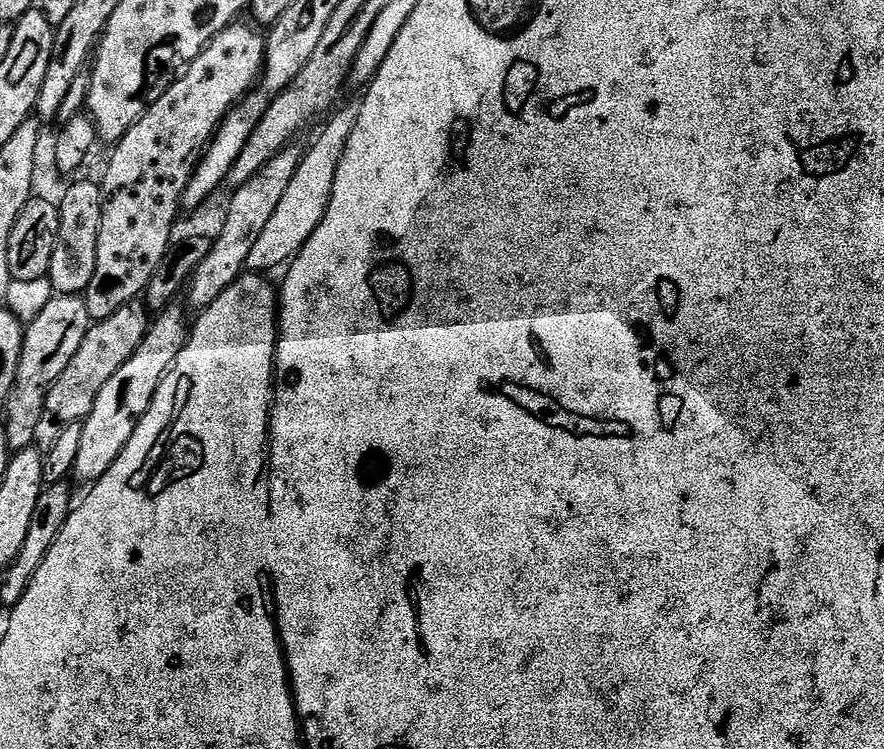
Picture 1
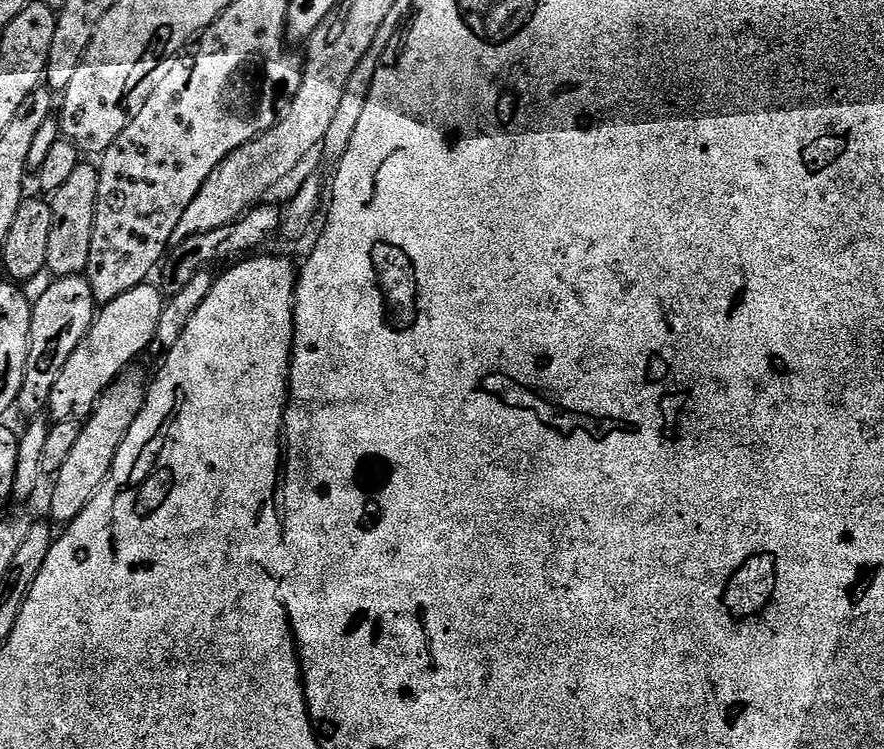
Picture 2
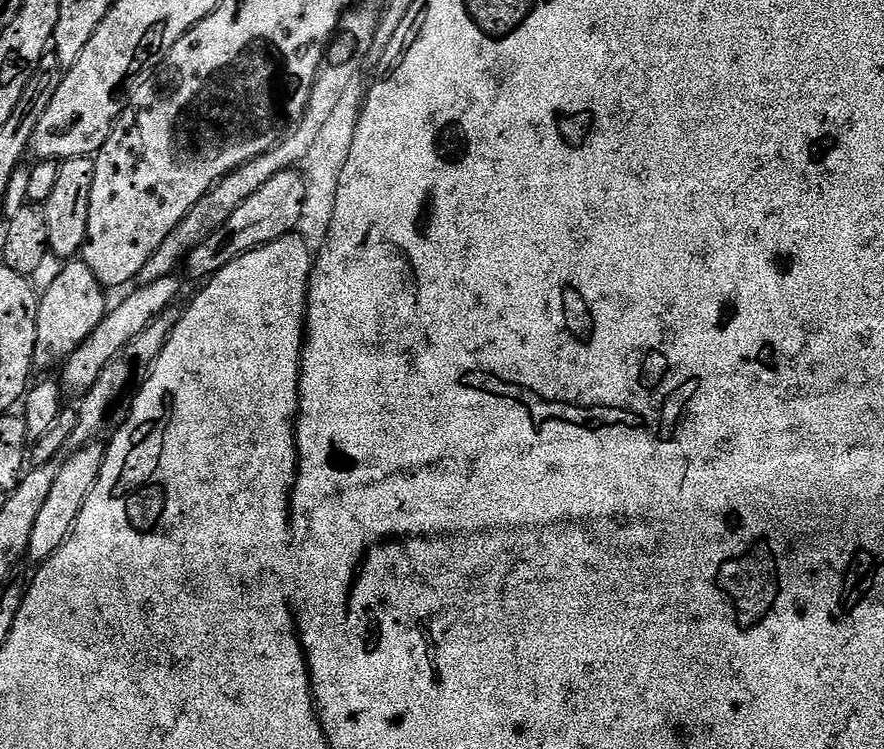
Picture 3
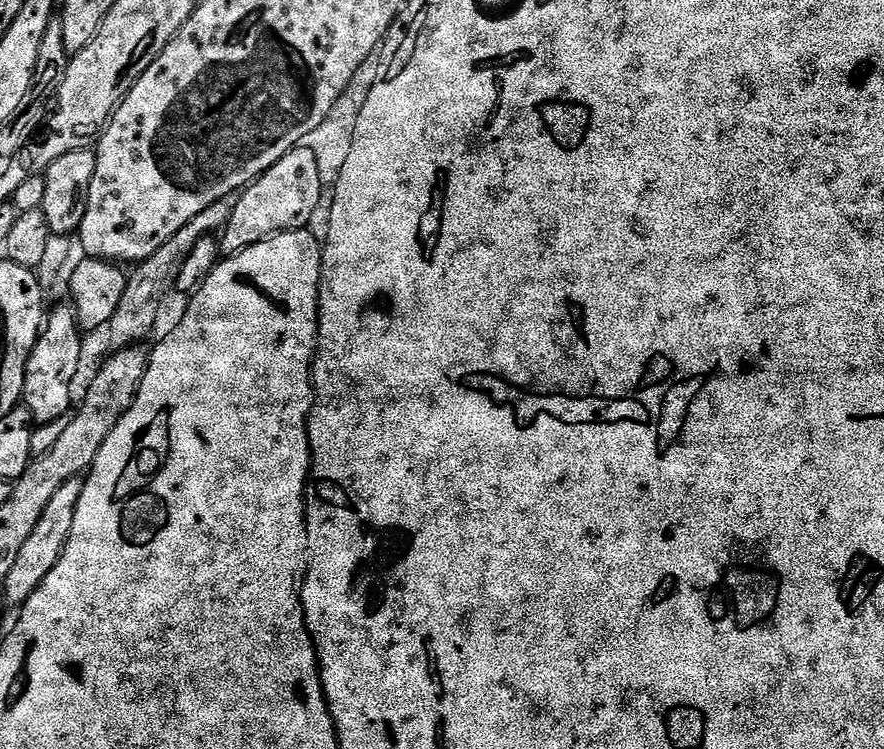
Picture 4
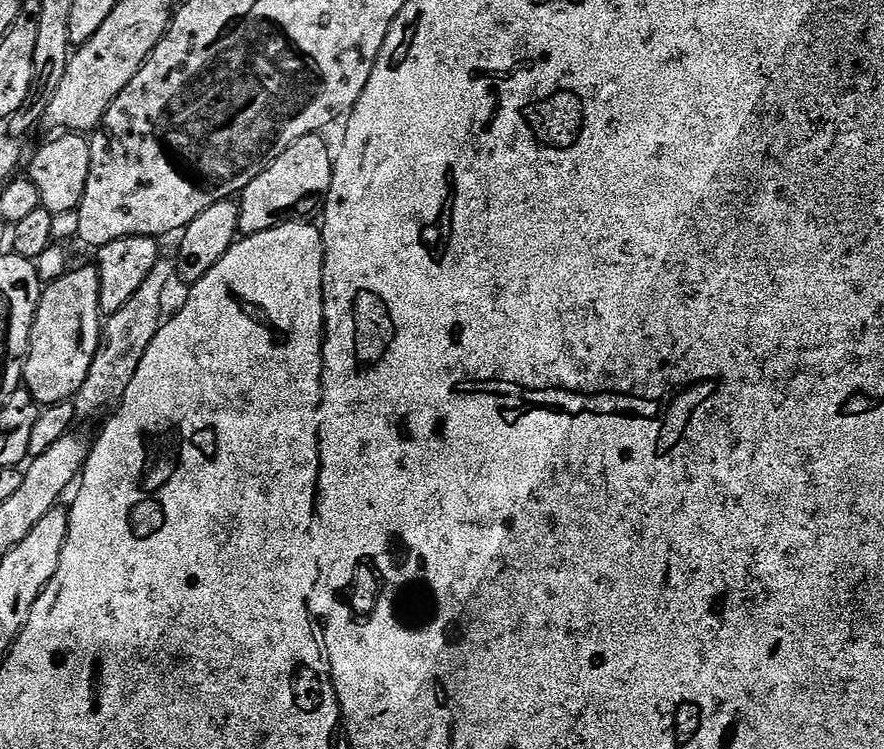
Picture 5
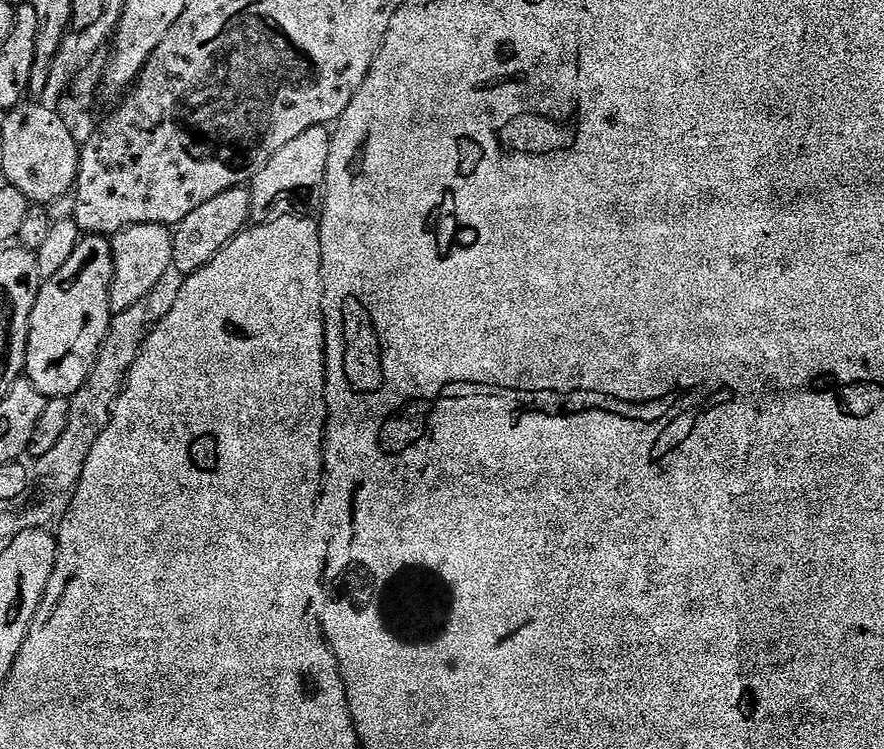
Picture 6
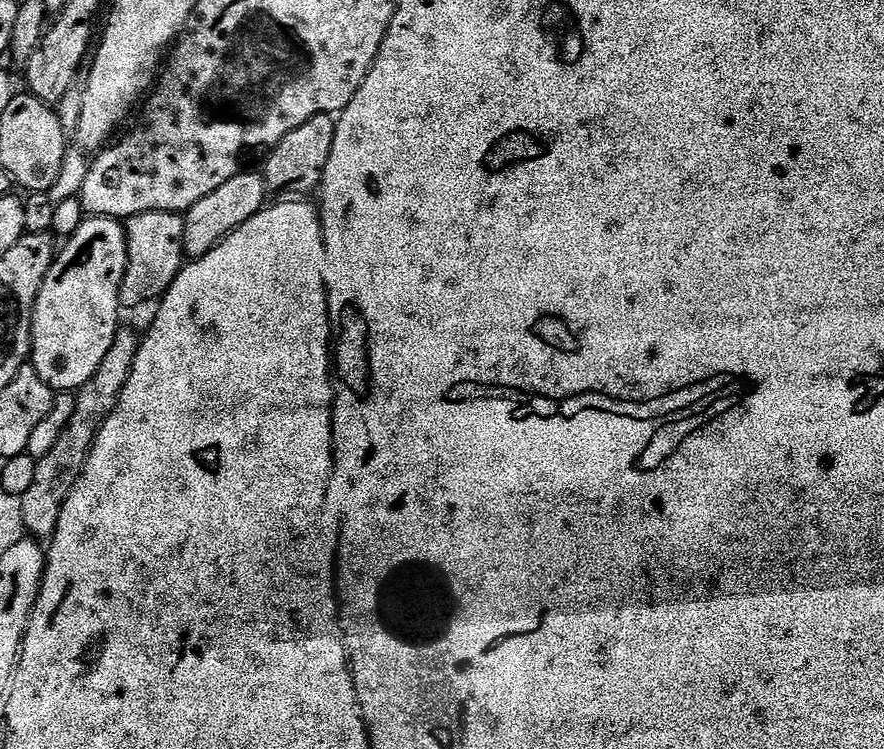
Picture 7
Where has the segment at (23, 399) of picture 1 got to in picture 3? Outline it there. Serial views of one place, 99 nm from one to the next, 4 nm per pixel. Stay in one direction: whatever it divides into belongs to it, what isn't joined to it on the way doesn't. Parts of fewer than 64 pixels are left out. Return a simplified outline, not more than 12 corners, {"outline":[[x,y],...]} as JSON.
{"outline":[[65,263],[39,297],[37,369],[63,365],[110,305],[94,270]]}

